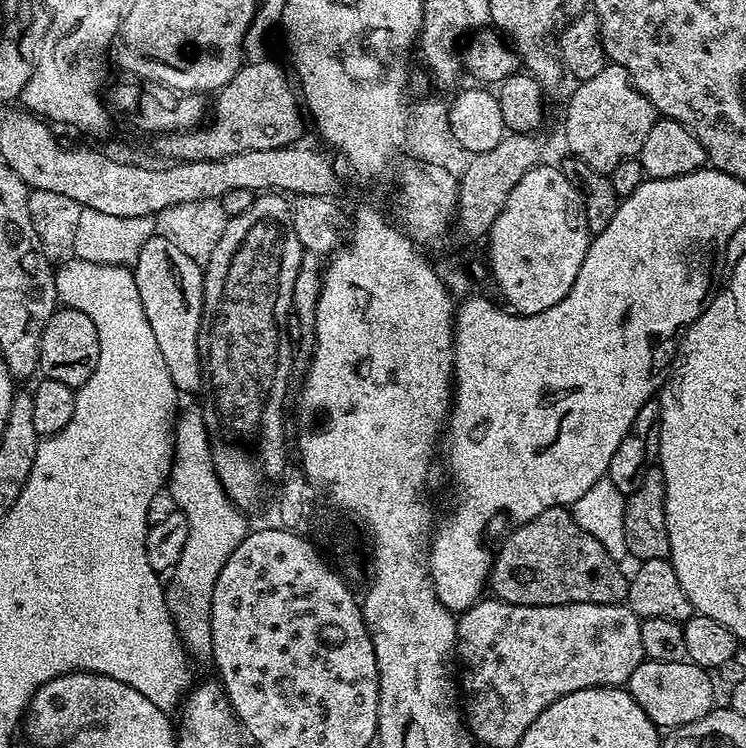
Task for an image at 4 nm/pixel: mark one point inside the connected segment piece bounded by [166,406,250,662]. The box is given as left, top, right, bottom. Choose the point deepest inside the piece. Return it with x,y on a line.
216,525

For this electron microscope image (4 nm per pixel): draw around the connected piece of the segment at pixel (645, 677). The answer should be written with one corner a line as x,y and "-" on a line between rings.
645,658
630,674
626,691
642,706
646,718
656,724
657,729
671,730
681,728
690,722
698,722
707,712
712,711
716,700
716,688
712,685
713,673
696,664
682,662
654,662

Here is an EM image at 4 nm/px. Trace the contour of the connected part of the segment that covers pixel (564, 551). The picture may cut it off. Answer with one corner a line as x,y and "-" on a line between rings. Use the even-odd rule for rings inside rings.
567,507
547,508
538,514
538,518
523,521
524,536
520,532
512,532
504,540
504,545
494,556
490,573
490,592
497,600
505,600
518,606
558,606
559,604
624,604
628,599
629,577
624,576
621,565
606,555
597,554
592,564
572,564
572,547
582,533
576,527
571,511

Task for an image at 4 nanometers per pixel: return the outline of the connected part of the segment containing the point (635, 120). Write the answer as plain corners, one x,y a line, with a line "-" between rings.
609,62
594,78
581,80
575,87
564,112
567,151
586,162
586,166
605,174
612,172
620,162
639,157
642,142
646,142
646,134
656,125
658,113
634,87
626,69

